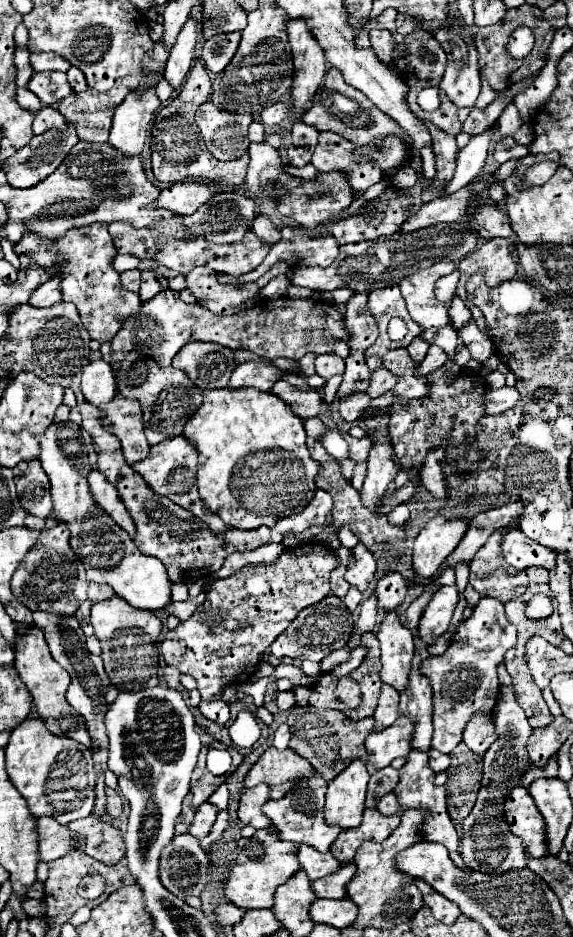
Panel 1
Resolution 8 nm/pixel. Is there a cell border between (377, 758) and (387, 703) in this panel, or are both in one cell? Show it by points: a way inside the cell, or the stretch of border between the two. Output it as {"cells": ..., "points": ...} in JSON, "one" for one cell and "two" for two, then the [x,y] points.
{"cells":"two","points":[[373,731],[381,732],[382,730],[389,728],[392,724],[394,724],[394,722],[399,718],[399,716]]}

